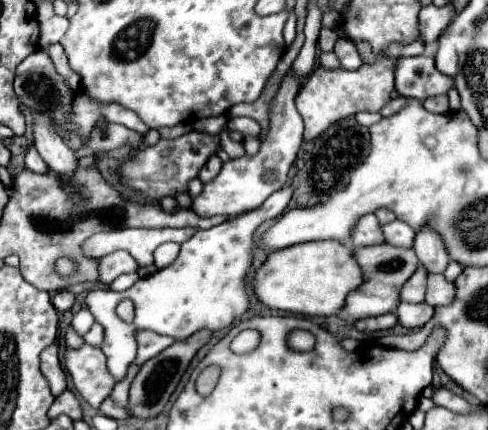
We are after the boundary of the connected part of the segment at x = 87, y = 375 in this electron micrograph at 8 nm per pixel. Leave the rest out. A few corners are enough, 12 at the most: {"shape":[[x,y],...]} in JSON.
{"shape":[[95,346],[67,348],[77,392],[99,408],[115,386]]}

